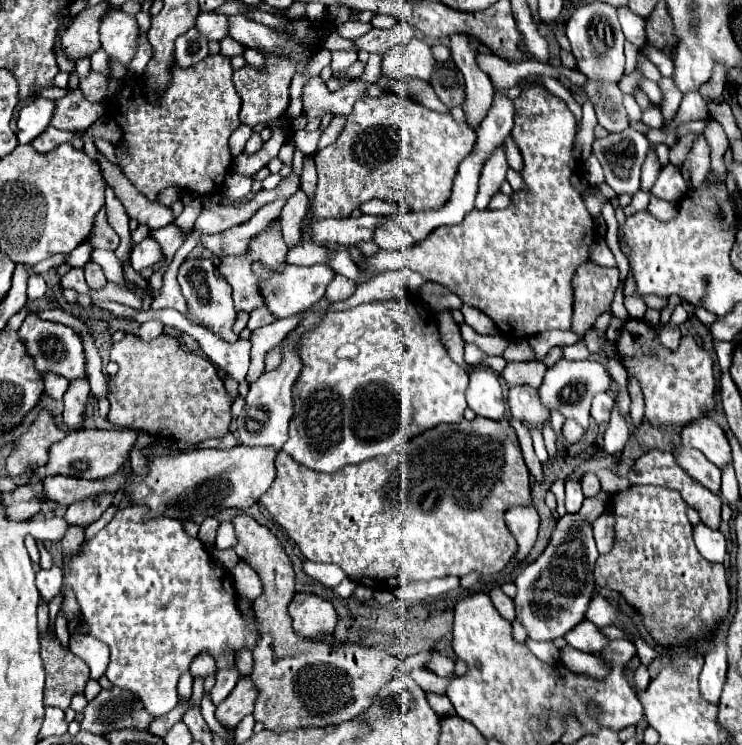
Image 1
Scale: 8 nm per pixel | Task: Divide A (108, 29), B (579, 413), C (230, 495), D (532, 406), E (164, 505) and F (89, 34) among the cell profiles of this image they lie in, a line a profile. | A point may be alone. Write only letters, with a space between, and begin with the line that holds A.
A
B
C E
D
F

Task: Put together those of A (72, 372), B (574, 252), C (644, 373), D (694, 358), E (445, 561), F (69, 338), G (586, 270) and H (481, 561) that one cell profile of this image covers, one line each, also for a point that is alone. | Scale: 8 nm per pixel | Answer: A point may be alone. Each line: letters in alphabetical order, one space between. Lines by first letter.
A F
B
C D
E H
G

